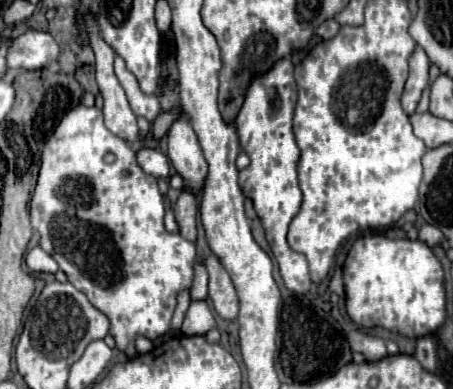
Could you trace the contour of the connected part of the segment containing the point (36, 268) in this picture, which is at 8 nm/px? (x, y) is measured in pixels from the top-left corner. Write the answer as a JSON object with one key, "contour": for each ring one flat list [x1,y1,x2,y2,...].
{"contour":[[34,247,28,251,26,265,34,273,56,273,58,271,58,263,54,261,54,257,50,253,44,253,44,249,40,247]]}

